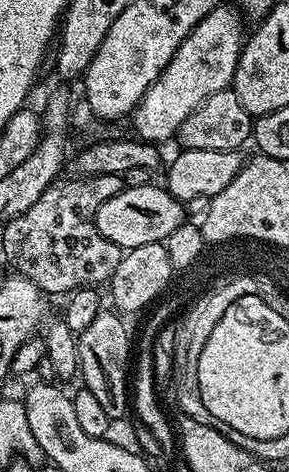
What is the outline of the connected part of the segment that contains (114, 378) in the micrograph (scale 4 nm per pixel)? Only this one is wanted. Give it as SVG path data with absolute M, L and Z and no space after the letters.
M102 308L98 314L87 325L87 328L81 332L77 337L77 346L79 348L79 360L80 360L80 378L84 380L82 382L83 387L92 392L92 395L97 398L97 401L101 403L102 409L104 409L106 416L111 420L123 419L127 413L130 404L130 394L128 391L128 375L126 372L130 370L130 361L132 358L132 336L128 334L128 330L124 321L115 311L108 308Z

